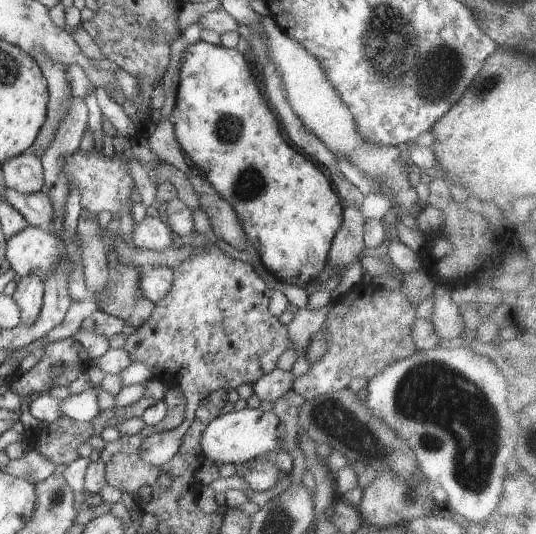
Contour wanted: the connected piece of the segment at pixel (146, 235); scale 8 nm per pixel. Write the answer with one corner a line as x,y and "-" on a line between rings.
146,216
140,225
133,226
133,242
138,249
164,251
173,246
173,231
159,217

